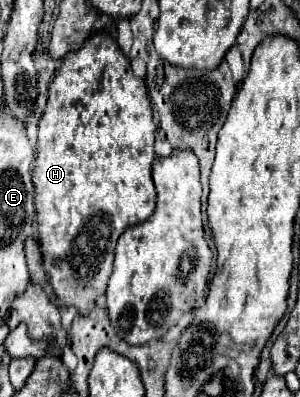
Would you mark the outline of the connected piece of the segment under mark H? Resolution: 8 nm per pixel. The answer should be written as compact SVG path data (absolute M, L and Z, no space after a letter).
M92 32L84 48L64 56L58 74L48 86L48 104L38 124L38 150L32 170L44 270L54 294L64 304L76 306L80 314L88 312L88 304L106 290L118 236L126 228L148 220L154 212L156 192L150 176L156 160L154 140L156 124L144 78L132 74L130 58L124 56L112 32Z

